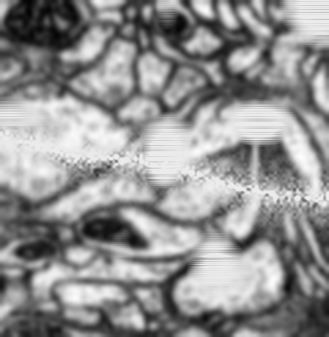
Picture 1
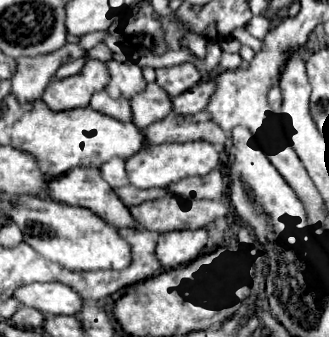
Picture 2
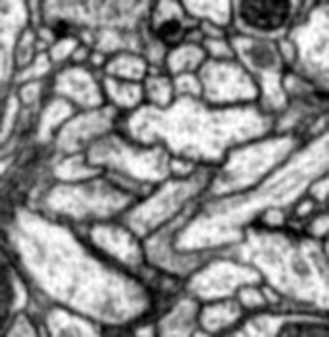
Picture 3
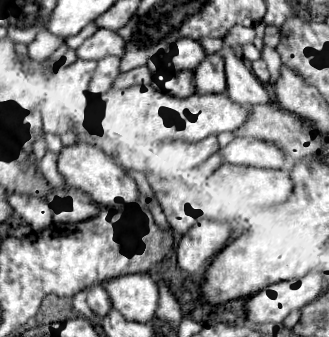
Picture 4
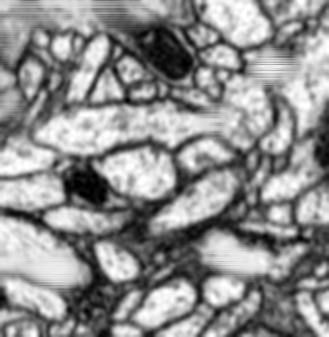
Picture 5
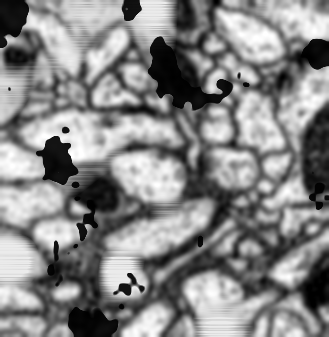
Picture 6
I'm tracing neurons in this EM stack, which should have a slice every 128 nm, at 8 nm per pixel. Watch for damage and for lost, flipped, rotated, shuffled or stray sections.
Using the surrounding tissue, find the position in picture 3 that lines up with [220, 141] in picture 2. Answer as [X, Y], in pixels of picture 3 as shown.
[76, 130]

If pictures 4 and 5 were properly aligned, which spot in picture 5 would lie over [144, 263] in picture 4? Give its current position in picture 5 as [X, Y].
[181, 264]

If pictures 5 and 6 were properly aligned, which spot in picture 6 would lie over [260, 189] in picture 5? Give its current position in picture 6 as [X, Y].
[261, 196]

